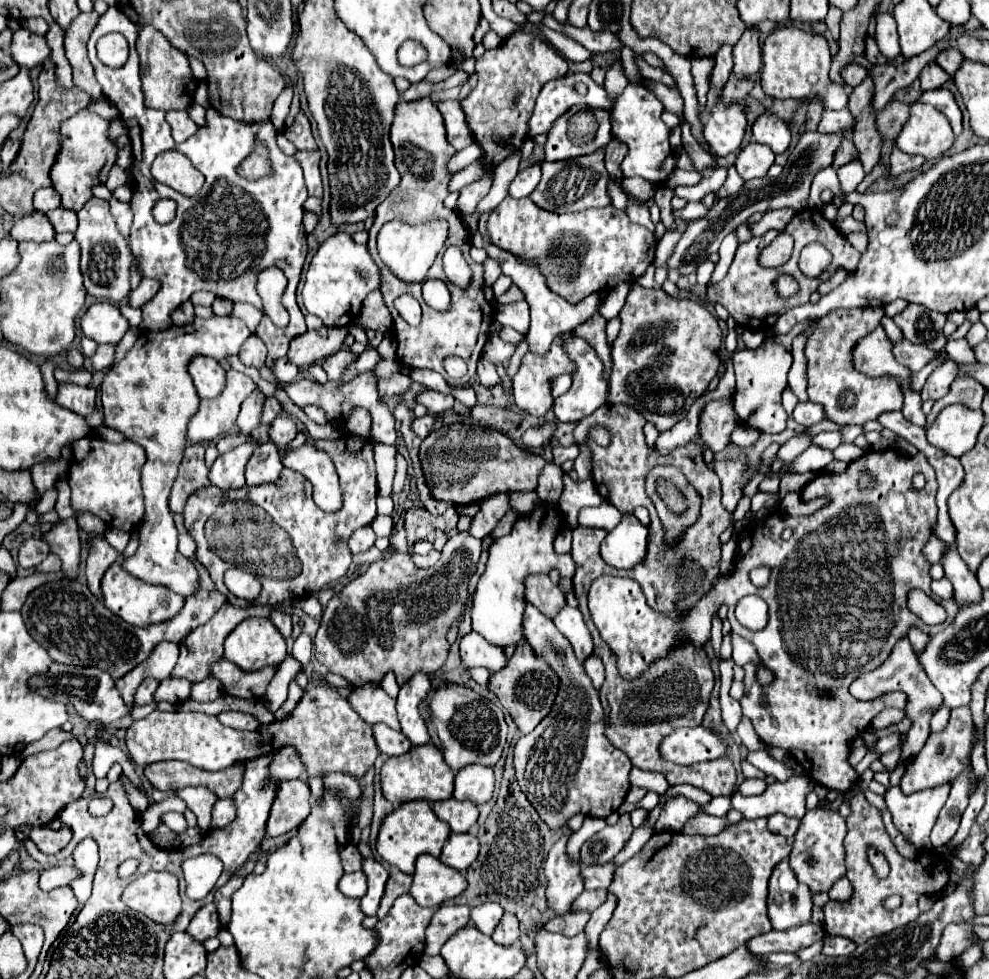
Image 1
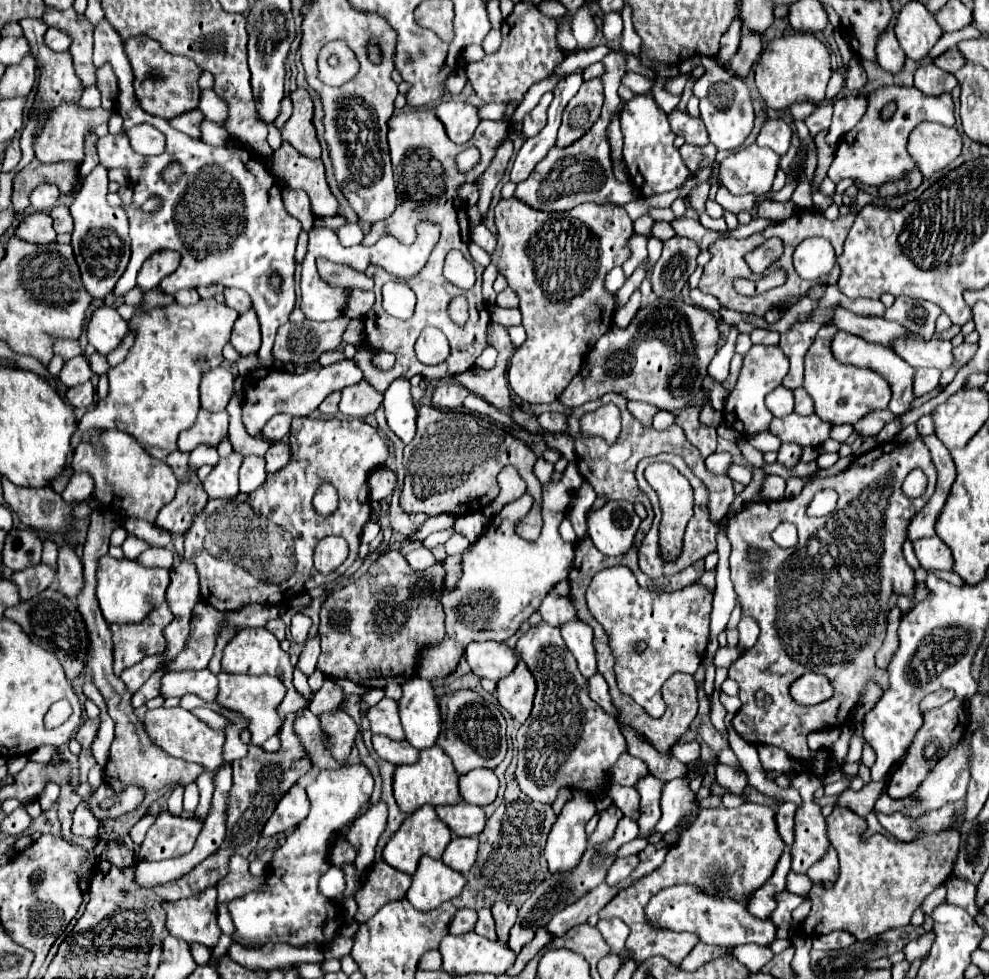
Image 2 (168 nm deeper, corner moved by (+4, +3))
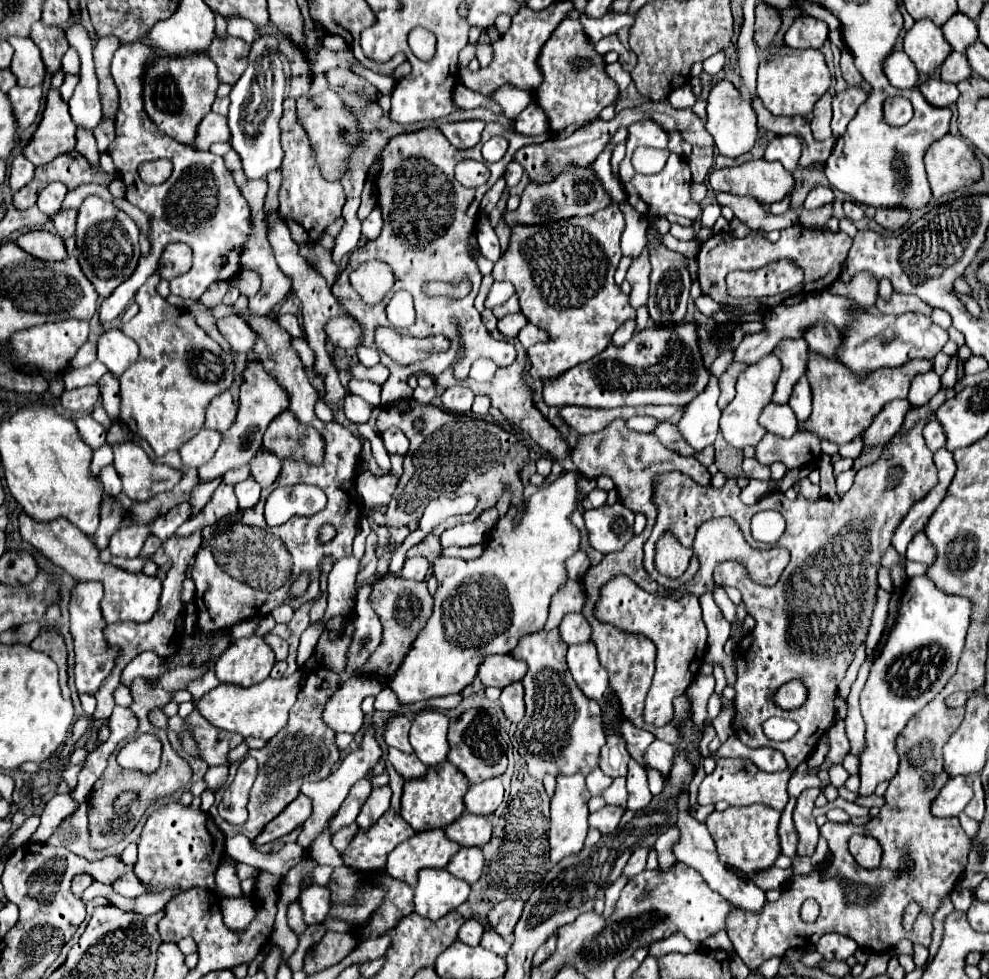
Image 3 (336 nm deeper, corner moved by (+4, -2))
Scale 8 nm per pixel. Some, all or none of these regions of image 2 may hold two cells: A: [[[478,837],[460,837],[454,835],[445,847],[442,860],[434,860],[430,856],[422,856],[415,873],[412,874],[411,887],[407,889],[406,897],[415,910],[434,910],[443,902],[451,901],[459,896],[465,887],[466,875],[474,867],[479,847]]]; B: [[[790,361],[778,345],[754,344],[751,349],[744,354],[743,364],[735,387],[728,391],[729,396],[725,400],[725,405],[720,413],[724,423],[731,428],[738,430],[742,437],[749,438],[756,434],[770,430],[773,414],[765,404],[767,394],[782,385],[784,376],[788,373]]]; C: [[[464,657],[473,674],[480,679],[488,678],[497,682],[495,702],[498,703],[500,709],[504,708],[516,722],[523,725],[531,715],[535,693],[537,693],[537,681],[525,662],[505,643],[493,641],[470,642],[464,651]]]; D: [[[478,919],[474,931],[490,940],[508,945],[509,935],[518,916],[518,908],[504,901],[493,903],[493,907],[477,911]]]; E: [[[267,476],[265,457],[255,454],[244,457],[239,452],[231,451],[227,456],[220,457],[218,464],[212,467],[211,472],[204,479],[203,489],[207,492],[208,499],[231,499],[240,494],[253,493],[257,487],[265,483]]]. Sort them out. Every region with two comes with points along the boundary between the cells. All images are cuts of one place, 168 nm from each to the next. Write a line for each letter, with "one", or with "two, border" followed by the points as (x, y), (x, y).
A: two, border (441, 861), (453, 869), (465, 875)
B: one
C: two, border (520, 659), (507, 675), (496, 681)
D: two, border (490, 908), (495, 926), (496, 940)
E: two, border (244, 457), (237, 472), (239, 491), (241, 493)

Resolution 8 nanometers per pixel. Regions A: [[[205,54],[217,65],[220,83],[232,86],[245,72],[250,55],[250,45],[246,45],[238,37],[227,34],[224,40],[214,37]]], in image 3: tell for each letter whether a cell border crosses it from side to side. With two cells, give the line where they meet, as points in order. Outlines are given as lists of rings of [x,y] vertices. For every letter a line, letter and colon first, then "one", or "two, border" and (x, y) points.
A: one

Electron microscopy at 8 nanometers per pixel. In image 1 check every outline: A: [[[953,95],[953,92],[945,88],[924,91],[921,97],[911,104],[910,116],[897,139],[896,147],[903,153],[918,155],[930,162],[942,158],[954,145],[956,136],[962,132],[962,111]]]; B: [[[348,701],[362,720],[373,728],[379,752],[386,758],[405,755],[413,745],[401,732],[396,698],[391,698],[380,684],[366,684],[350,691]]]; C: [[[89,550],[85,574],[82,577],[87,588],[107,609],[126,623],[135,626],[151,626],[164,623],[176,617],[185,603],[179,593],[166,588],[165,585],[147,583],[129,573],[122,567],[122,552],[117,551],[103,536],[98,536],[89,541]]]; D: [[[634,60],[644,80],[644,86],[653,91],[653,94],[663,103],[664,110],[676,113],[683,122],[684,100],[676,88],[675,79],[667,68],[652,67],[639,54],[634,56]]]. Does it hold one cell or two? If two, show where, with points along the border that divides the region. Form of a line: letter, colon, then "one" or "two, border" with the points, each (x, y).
A: two, border (916, 102), (930, 104), (939, 111), (947, 119), (955, 136)
B: two, border (372, 726), (380, 722), (400, 730)
C: two, border (121, 560), (115, 560), (101, 577), (99, 588), (103, 602)
D: two, border (644, 80), (656, 80), (675, 88)

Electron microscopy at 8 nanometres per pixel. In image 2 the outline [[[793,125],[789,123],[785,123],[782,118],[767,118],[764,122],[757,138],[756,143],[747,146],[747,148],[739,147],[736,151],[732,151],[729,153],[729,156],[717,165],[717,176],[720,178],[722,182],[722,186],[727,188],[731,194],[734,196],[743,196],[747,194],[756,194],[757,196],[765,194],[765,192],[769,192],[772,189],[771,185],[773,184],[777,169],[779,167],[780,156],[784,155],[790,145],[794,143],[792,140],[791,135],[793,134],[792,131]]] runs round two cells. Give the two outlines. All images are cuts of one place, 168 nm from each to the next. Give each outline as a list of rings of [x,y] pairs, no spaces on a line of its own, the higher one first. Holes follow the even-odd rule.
[[[767,118],[756,138],[756,144],[768,147],[779,156],[784,155],[794,143],[792,128],[793,125],[785,123],[782,118]]]
[[[751,144],[747,148],[739,147],[736,151],[729,153],[729,156],[717,165],[717,176],[722,182],[722,186],[727,188],[734,196],[743,196],[747,194],[756,194],[757,196],[765,194],[772,189],[777,169],[779,167],[780,156],[768,147]]]

